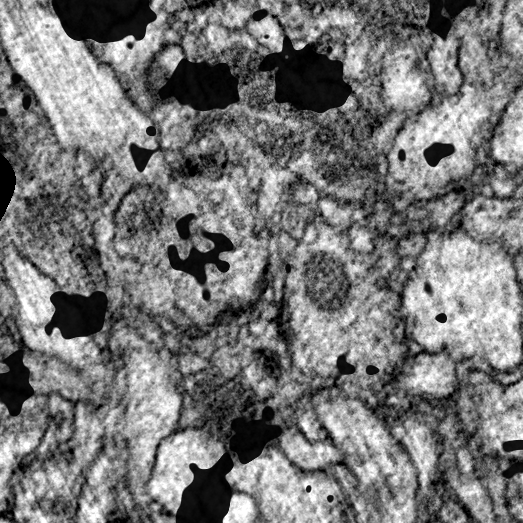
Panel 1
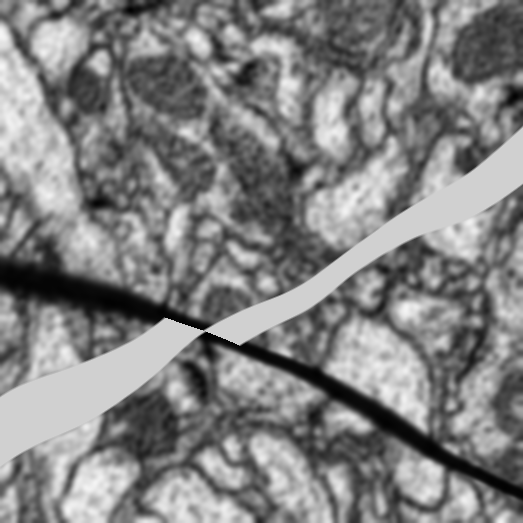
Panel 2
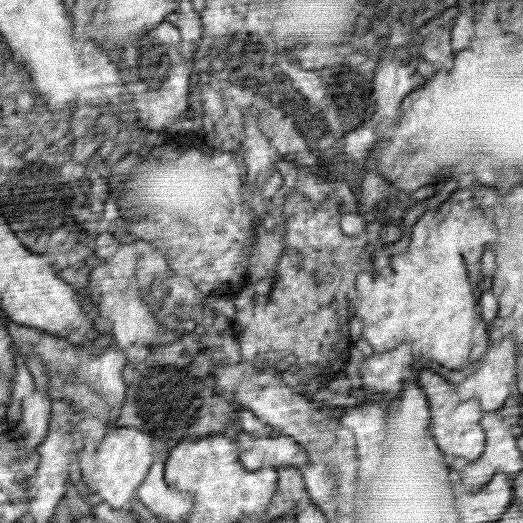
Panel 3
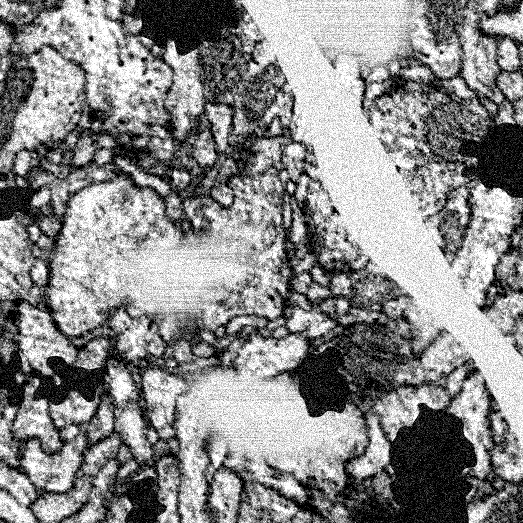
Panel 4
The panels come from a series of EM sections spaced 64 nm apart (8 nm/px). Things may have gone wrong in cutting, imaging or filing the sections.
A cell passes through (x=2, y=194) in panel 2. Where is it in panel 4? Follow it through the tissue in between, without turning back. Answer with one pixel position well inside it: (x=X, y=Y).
(x=508, y=54)

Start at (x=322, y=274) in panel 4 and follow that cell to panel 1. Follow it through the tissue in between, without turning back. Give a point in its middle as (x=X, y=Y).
(x=268, y=332)

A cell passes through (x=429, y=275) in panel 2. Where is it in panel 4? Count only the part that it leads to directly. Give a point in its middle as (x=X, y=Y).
(x=83, y=154)

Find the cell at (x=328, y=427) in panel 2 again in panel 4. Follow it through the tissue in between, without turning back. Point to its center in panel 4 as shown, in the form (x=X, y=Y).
(x=140, y=339)

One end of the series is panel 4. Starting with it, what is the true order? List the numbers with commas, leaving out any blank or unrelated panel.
4, 3, 1, 2

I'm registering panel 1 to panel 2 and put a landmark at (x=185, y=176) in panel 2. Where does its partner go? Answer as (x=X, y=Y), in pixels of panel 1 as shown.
(x=275, y=150)

